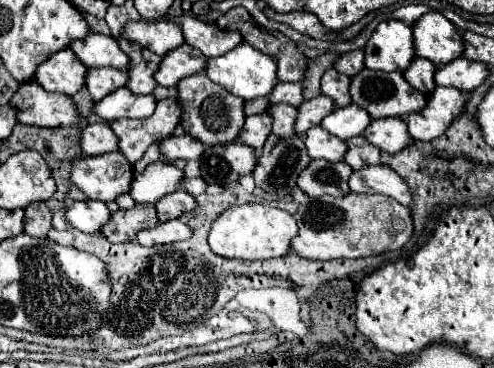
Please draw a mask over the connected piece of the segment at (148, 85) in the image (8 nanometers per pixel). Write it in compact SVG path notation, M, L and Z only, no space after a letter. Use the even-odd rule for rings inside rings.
M120 39L120 49L128 55L130 67L128 67L128 81L126 89L130 89L136 95L148 95L154 91L156 81L152 79L156 67L160 65L160 57L136 43L128 43Z

